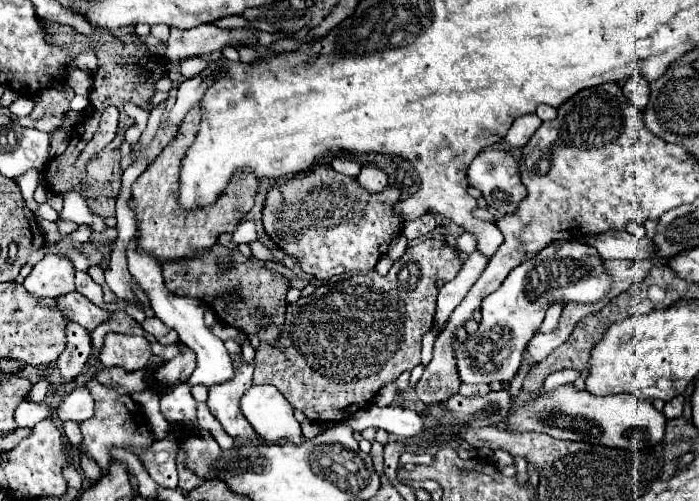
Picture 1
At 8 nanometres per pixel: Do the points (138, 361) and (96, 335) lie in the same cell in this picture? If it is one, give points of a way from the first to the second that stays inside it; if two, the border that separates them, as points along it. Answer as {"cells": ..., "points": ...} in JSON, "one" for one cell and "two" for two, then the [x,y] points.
{"cells":"two","points":[[96,359],[98,353],[100,353],[105,334],[109,332],[126,334],[126,336],[146,336],[152,343]]}

